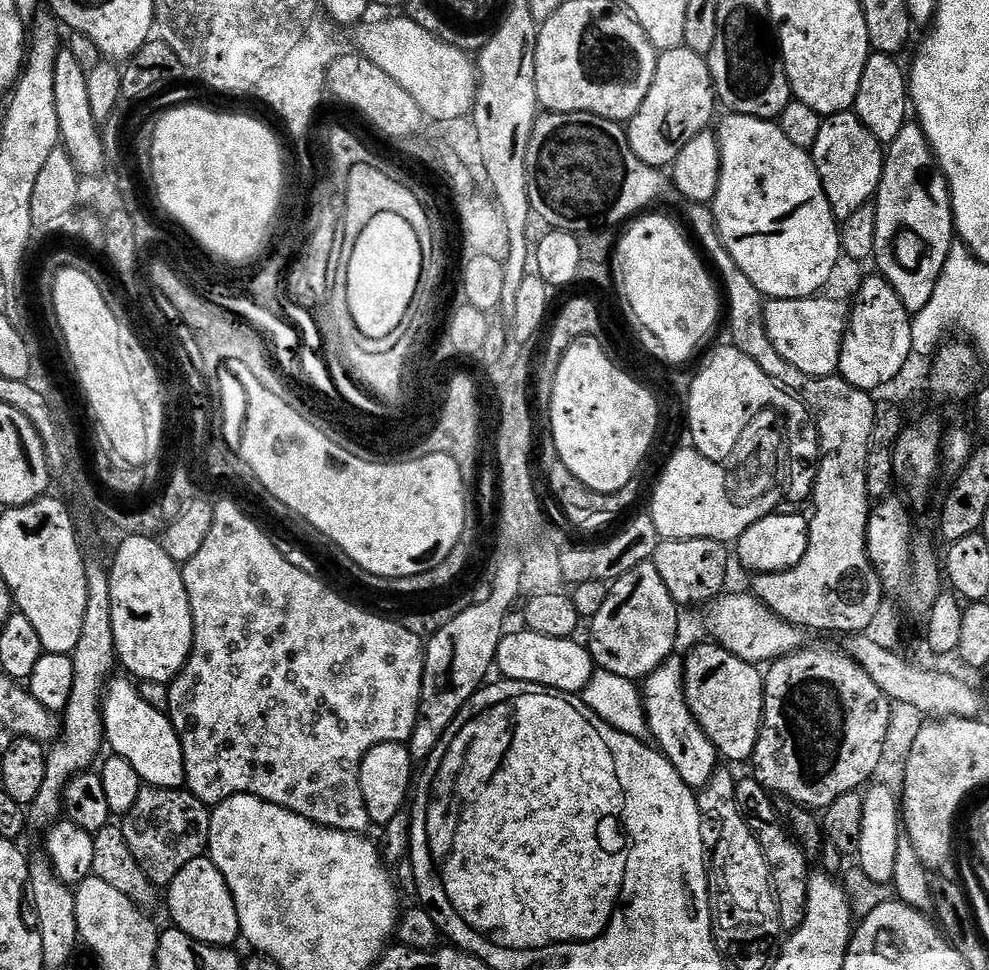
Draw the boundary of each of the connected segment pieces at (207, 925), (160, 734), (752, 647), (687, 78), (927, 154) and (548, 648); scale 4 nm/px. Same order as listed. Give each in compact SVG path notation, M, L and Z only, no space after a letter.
M202 855L194 862L186 862L166 889L168 912L172 915L171 923L182 929L190 938L203 944L213 944L216 948L228 948L235 940L241 939L238 910L234 898L226 886L226 878L214 866L214 862Z
M113 679L107 685L106 695L103 698L104 738L107 747L117 756L121 756L134 770L138 770L141 781L153 788L178 788L183 789L184 779L184 745L180 742L180 733L174 730L172 721L160 708L155 708L150 702L144 701L140 696L137 685L131 679Z
M725 591L707 605L704 624L715 643L730 650L730 654L757 666L781 660L805 647L805 633L801 629L778 618L778 614L774 614L774 610L767 608L760 599L744 592Z
M691 46L661 52L656 57L650 94L646 94L646 102L638 106L638 114L634 114L626 124L630 150L634 150L634 154L651 168L667 169L678 154L682 154L682 146L686 146L690 138L709 131L711 124L708 123L716 108L716 85L712 83L707 59L699 56Z
M919 123L905 124L902 134L898 134L898 138L894 138L894 142L887 145L881 183L874 197L874 205L877 212L874 257L880 267L877 268L879 275L885 276L890 286L894 286L898 298L902 298L910 314L923 314L934 295L934 288L942 274L942 266L946 266L946 258L954 242L956 221L952 214L952 192L948 188L948 180L943 172L934 170L932 145Z
M529 630L509 631L500 639L495 667L508 680L517 680L520 686L539 686L554 692L583 693L594 671L592 654L576 638L543 637Z

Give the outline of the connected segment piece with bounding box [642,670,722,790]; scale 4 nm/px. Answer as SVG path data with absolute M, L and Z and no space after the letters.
M657 670L643 681L644 712L648 716L648 729L656 738L655 747L678 770L682 782L694 790L703 790L717 779L716 767L722 764L722 757L716 751L714 742L706 738L702 726L694 718L683 696L683 673Z

